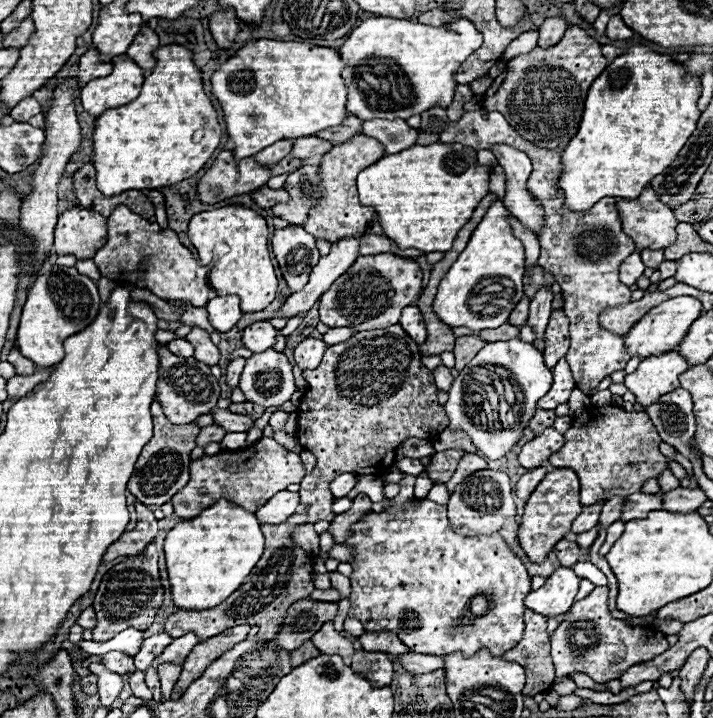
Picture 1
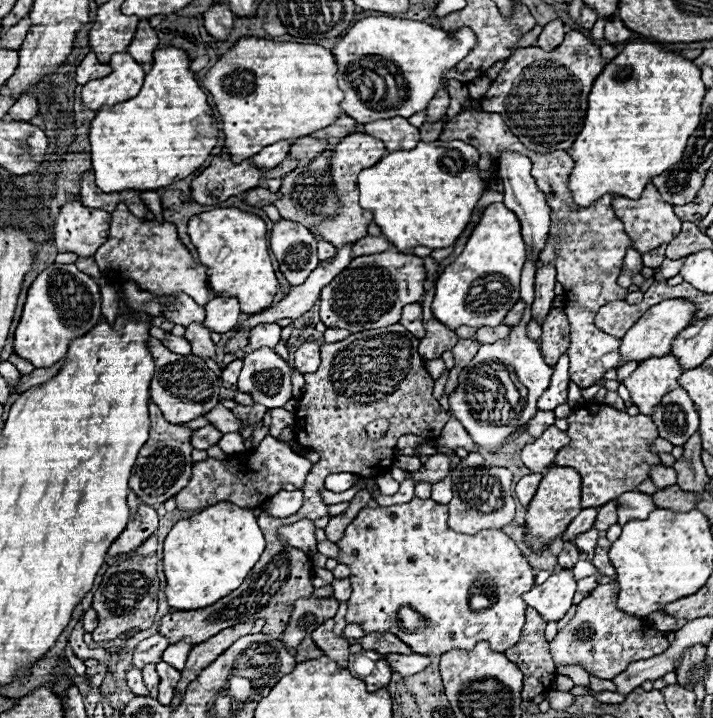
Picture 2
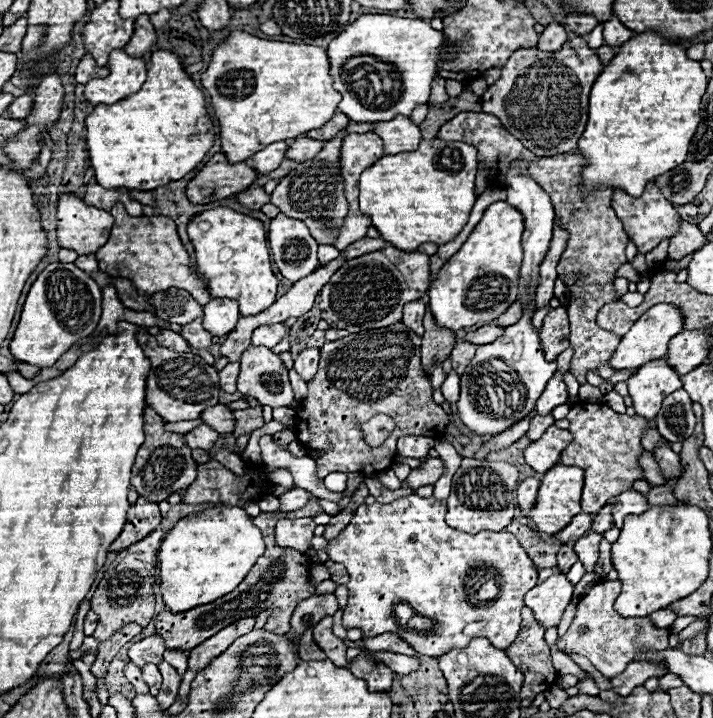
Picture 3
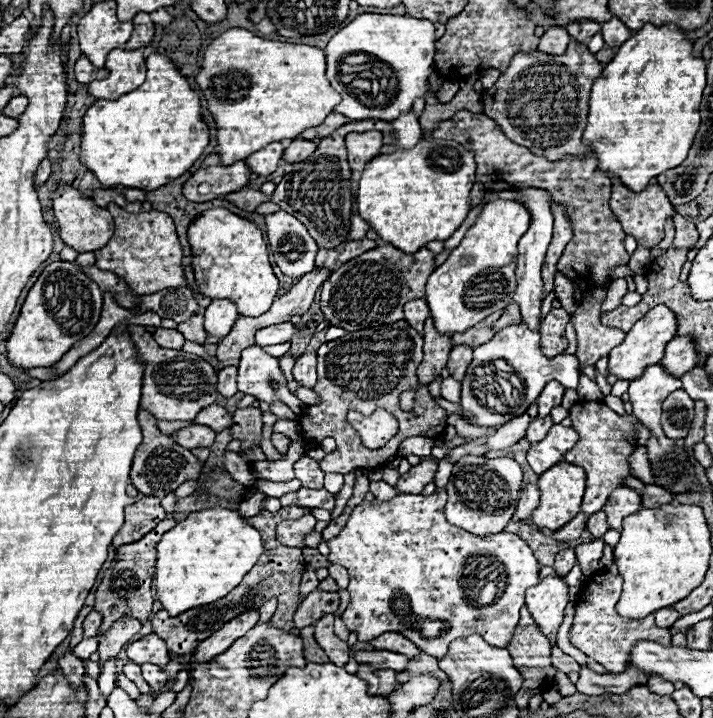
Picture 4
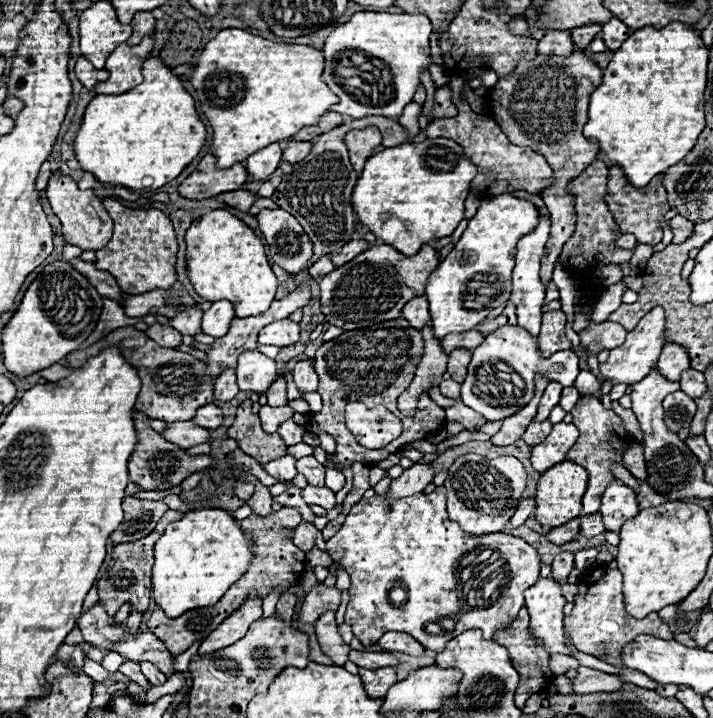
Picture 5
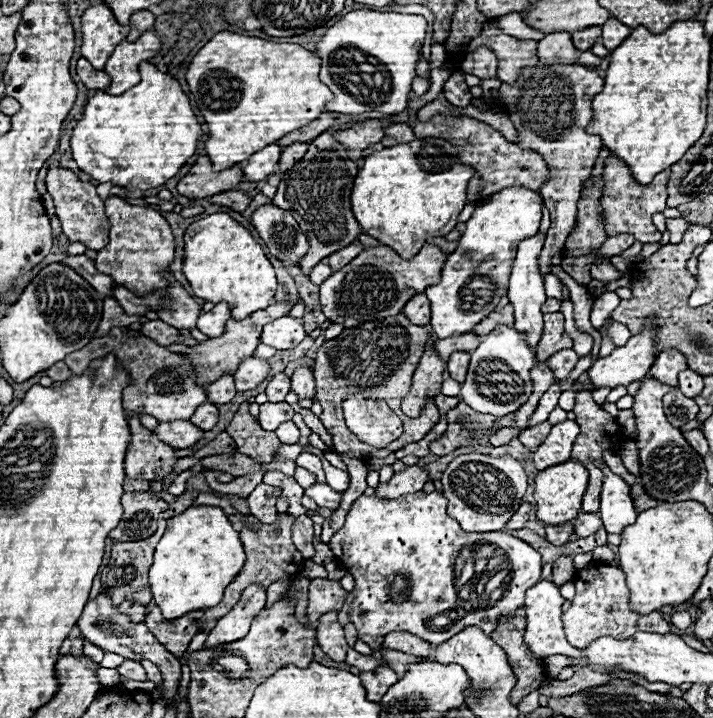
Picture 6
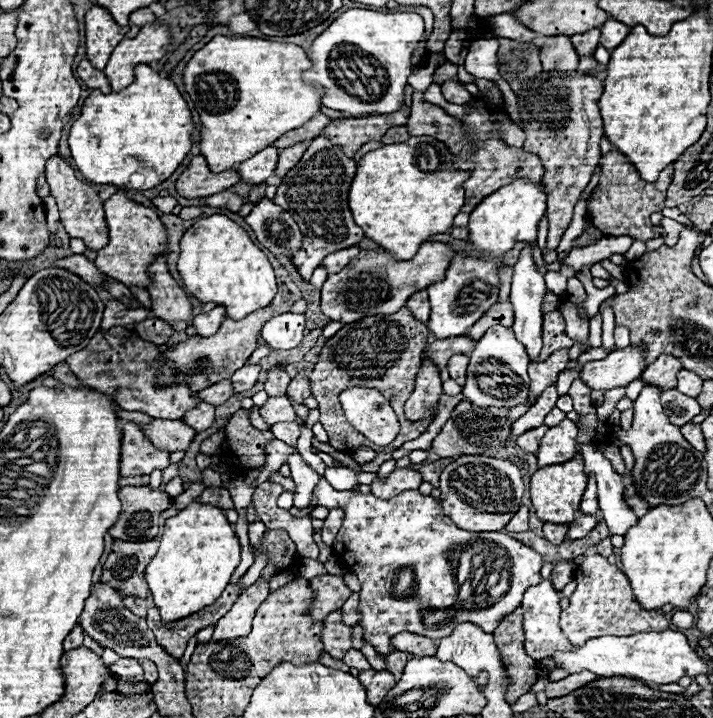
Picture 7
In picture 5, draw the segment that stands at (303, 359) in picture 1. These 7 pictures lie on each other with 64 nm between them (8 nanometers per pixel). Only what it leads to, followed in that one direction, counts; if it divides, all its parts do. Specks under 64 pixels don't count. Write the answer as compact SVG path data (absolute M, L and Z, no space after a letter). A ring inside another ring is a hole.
M312 358L300 360L296 364L296 368L292 370L292 376L294 376L294 382L296 382L300 392L314 392L318 388L318 376L314 372Z

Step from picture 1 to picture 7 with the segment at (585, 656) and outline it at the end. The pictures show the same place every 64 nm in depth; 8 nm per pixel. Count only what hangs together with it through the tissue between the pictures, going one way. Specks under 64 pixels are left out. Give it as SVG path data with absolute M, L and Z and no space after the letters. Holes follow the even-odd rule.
M594 548L586 550L584 562L576 568L574 580L578 582L578 588L570 598L570 606L562 610L560 618L560 628L574 646L582 646L590 638L631 636L642 630L666 630L670 626L662 614L646 612L638 606L624 572L618 566L612 566L600 554L596 554Z

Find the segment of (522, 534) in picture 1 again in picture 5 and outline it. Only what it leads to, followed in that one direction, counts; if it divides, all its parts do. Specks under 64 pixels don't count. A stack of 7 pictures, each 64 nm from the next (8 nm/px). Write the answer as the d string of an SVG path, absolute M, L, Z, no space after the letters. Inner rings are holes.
M568 460L542 472L538 486L536 486L536 502L538 502L536 512L534 512L536 520L546 528L556 528L556 526L562 526L562 524L574 520L576 516L580 516L586 484L588 484L586 470L574 462L568 462Z

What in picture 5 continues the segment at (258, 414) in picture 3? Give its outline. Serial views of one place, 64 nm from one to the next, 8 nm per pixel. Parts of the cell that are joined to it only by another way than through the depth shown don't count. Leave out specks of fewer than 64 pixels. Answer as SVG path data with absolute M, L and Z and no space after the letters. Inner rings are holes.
M246 400L238 406L236 420L228 428L228 436L240 444L248 456L266 464L270 460L286 456L288 446L278 434L266 434L260 426L260 416L252 412L252 402Z

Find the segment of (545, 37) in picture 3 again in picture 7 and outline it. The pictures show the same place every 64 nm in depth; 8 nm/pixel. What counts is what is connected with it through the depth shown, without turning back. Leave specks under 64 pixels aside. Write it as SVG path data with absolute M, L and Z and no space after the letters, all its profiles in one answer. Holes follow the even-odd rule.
M566 34L544 38L540 60L544 70L562 70L566 74L572 74L578 68L578 54L570 42L570 36Z

